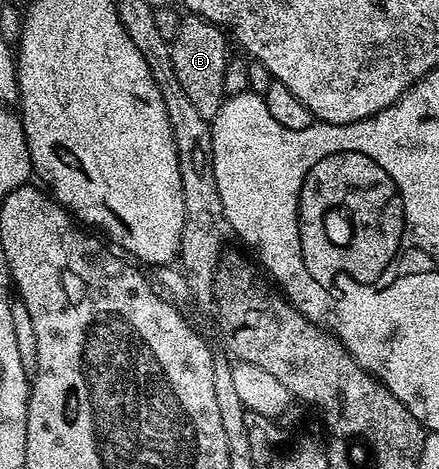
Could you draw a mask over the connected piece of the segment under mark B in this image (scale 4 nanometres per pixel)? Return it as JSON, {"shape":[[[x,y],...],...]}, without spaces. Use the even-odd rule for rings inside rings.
{"shape":[[[191,17],[188,20],[188,23],[187,20],[180,22],[179,31],[170,44],[173,67],[176,69],[181,88],[193,101],[194,108],[201,113],[201,117],[210,121],[218,115],[219,107],[225,98],[223,78],[229,60],[226,43],[228,40],[225,38],[224,32],[214,23],[198,17]]]}

